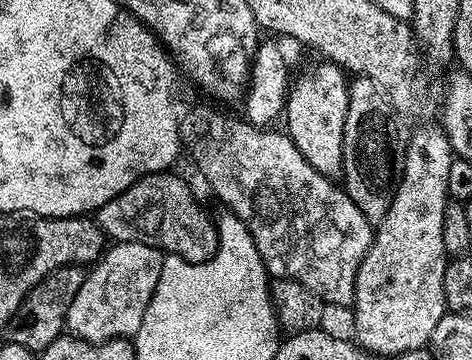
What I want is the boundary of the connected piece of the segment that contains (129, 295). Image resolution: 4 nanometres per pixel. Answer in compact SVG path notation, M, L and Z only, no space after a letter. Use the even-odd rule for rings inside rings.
M140 240L114 243L88 269L83 286L79 286L79 294L75 294L75 302L71 302L71 310L67 310L66 329L92 344L136 337L143 314L155 294L164 261L162 249L152 243Z

